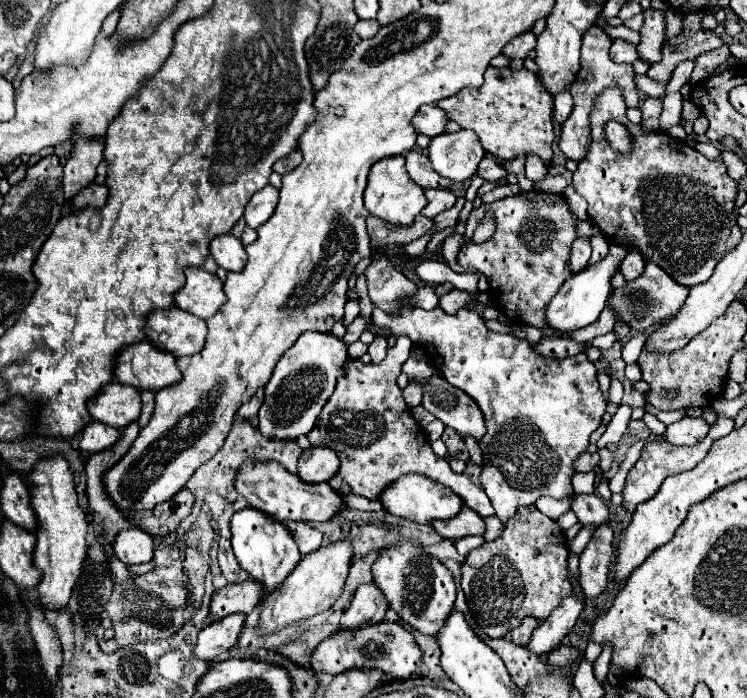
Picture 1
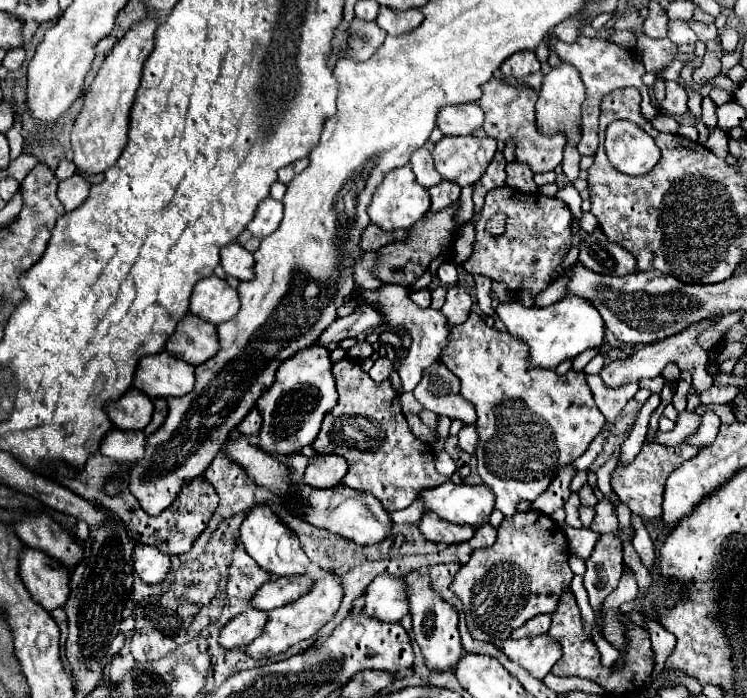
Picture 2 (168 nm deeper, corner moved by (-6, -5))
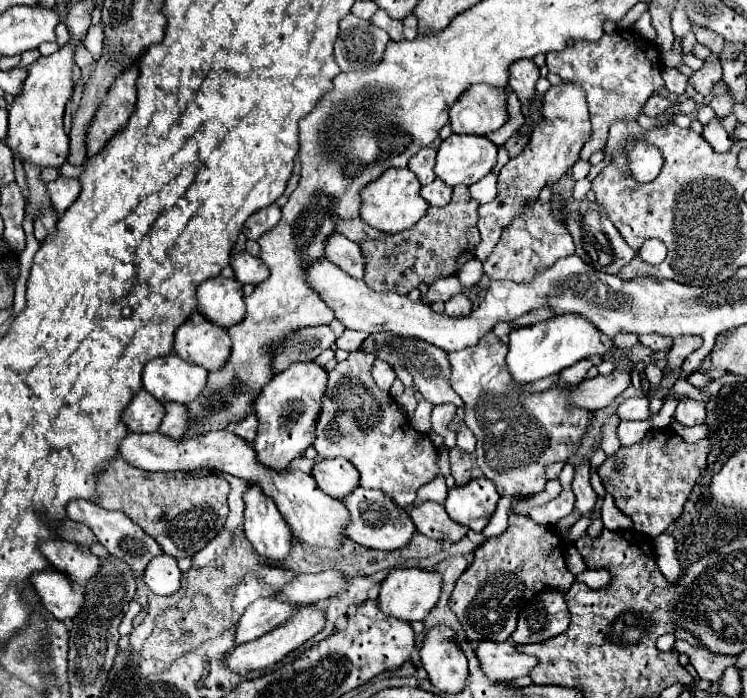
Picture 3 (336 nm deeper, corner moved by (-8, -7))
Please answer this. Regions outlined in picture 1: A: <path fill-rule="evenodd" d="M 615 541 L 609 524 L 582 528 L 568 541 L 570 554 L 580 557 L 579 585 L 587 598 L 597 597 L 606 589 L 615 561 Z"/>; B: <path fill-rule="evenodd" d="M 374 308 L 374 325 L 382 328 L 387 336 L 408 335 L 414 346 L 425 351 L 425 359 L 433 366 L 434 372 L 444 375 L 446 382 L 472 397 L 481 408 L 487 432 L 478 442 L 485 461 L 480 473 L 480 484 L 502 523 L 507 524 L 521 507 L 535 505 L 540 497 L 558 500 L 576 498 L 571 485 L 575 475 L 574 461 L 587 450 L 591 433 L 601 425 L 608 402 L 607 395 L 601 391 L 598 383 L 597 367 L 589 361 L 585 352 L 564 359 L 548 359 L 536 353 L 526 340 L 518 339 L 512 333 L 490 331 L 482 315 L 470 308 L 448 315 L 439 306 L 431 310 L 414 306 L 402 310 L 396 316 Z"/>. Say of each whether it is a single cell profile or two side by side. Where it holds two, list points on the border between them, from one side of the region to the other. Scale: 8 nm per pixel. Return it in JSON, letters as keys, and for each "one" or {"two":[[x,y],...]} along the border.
{"A":{"two":[[596,526],[588,541],[580,556]]},"B":"one"}

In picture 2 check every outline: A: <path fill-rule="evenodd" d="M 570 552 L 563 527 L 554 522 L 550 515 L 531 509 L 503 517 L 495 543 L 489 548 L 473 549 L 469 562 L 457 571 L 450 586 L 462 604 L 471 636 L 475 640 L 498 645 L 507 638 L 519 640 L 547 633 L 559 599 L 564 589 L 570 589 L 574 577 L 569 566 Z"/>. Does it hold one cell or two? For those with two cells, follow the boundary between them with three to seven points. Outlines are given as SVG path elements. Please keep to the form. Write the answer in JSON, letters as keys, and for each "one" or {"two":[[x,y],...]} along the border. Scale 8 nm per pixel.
{"A":{"two":[[551,615],[549,613],[539,613],[530,617],[510,637]]}}

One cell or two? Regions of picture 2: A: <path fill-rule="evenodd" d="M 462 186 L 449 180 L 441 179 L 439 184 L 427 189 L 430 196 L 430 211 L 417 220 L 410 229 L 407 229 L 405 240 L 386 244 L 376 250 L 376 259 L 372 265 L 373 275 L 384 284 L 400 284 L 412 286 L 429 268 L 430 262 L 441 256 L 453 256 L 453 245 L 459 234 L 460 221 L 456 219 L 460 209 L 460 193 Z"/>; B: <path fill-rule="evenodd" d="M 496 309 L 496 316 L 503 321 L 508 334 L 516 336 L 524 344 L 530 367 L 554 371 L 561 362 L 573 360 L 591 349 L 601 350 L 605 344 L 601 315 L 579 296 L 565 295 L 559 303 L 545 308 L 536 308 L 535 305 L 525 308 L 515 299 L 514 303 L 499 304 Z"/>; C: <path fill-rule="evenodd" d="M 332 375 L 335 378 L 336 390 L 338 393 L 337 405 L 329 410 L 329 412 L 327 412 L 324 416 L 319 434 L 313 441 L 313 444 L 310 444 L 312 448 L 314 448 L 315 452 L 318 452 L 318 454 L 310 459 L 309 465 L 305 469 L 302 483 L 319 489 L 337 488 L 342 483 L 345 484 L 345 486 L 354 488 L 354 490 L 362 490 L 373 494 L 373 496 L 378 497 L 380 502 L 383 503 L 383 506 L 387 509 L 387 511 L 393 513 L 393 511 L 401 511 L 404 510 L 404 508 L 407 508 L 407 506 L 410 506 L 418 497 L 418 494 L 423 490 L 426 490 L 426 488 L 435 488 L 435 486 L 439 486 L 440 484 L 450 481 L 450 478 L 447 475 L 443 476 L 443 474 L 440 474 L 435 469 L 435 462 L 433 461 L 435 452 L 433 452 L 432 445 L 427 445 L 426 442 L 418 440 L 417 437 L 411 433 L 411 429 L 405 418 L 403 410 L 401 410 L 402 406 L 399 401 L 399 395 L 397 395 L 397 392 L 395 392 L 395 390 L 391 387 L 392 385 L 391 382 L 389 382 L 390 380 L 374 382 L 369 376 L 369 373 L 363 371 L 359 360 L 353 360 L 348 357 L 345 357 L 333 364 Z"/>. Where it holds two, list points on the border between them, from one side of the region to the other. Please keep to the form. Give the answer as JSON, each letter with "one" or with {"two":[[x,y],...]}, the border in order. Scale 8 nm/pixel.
{"A":{"two":[[458,201],[454,201],[438,211],[430,211]]},"B":"one","C":{"two":[[318,453],[336,453],[346,461],[347,471],[342,479],[342,483]]}}

